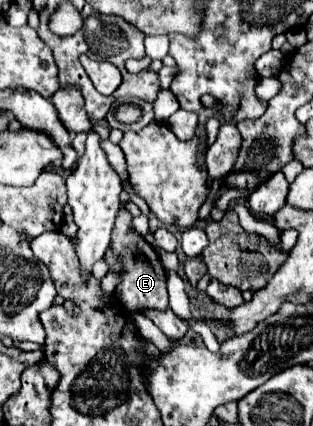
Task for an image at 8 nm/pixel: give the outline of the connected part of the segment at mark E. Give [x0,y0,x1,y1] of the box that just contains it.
[106,208,168,312]

